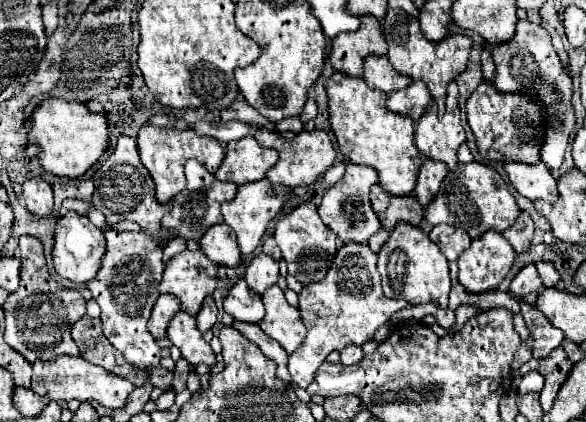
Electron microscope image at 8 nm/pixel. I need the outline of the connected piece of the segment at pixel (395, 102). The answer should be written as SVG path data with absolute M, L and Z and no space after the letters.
M412 82L406 90L388 94L386 106L388 106L388 110L392 110L400 116L418 120L426 112L426 106L430 104L430 100L432 100L432 96L430 96L428 88L422 86L422 82Z

